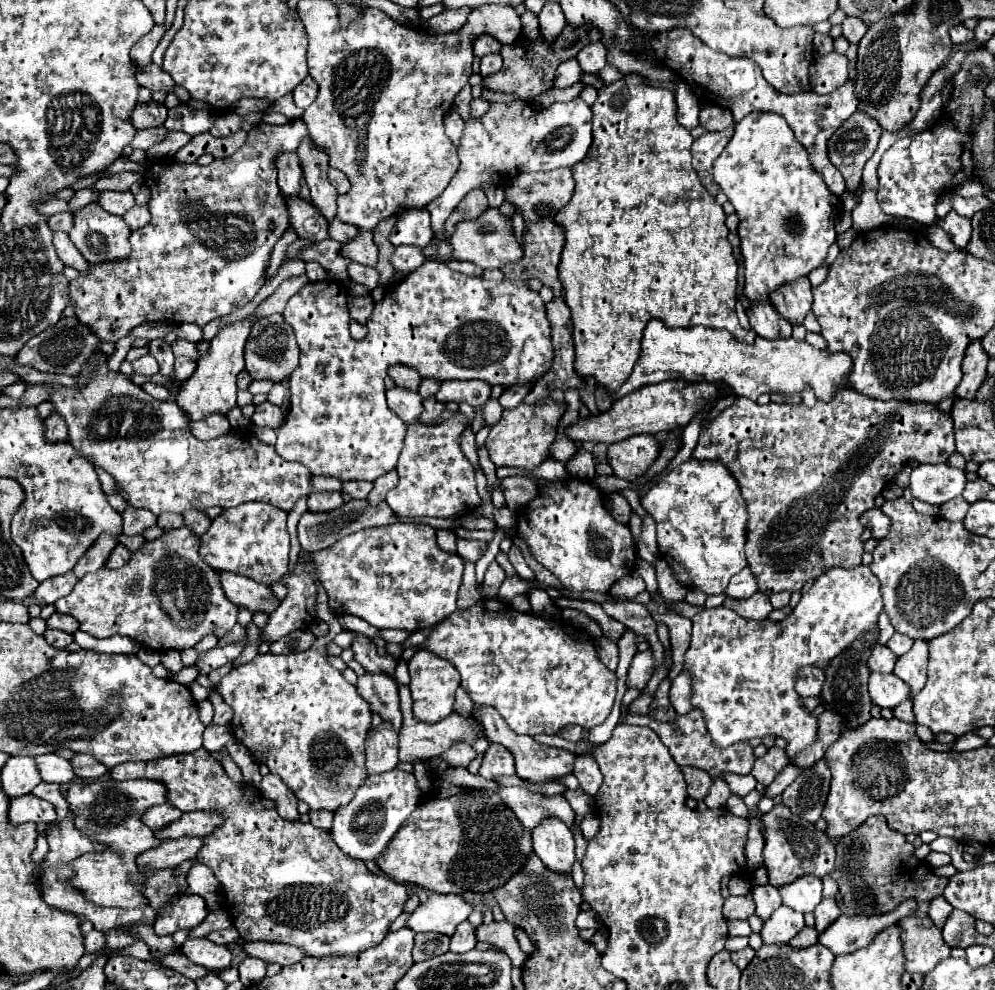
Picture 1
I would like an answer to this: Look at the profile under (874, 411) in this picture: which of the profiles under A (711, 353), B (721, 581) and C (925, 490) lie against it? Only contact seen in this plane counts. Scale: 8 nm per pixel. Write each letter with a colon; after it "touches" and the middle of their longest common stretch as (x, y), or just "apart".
A: touches (833, 394)
B: touches (741, 495)
C: touches (932, 463)

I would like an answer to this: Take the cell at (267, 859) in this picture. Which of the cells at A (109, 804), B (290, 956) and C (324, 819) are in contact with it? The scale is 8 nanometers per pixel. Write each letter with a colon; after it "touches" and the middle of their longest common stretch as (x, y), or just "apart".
A: touches (147, 779)
B: touches (278, 942)
C: touches (319, 827)

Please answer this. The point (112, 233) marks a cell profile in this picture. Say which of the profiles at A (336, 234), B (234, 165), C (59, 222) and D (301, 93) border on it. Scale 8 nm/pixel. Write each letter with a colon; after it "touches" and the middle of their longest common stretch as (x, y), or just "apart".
A: apart
B: touches (117, 258)
C: touches (71, 222)
D: apart

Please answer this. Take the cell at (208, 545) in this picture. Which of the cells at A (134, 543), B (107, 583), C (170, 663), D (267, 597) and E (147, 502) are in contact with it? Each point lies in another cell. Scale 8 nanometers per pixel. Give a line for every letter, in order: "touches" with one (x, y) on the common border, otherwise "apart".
A: apart
B: touches (201, 558)
C: apart
D: touches (244, 575)
E: touches (258, 502)

